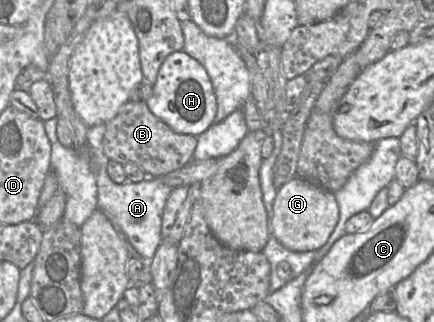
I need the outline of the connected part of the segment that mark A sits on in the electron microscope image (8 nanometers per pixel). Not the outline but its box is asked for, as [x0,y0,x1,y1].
[43,119,173,259]

